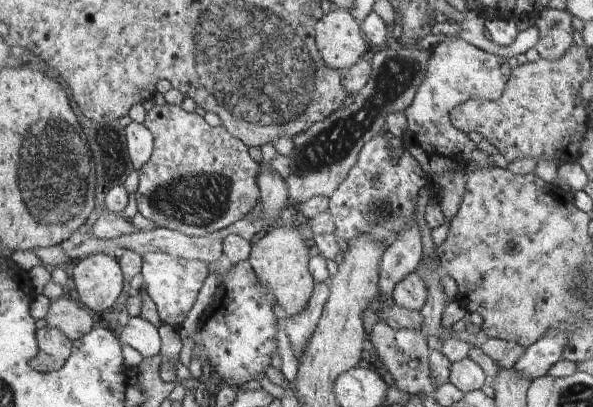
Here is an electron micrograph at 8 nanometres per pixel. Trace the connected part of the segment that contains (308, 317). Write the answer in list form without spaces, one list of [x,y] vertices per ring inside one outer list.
[[[328,281],[324,283],[314,283],[314,290],[311,298],[308,299],[307,306],[299,314],[284,318],[281,321],[286,333],[291,351],[296,362],[303,355],[311,334],[314,332],[318,319],[323,309],[323,302],[329,293]]]

